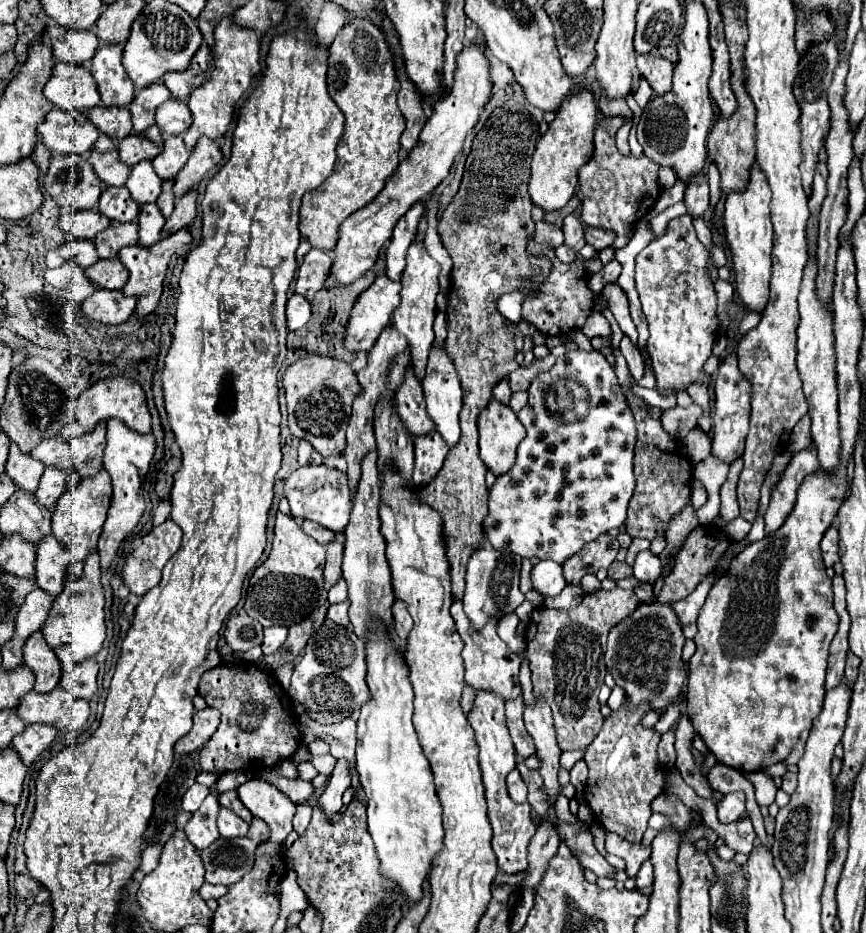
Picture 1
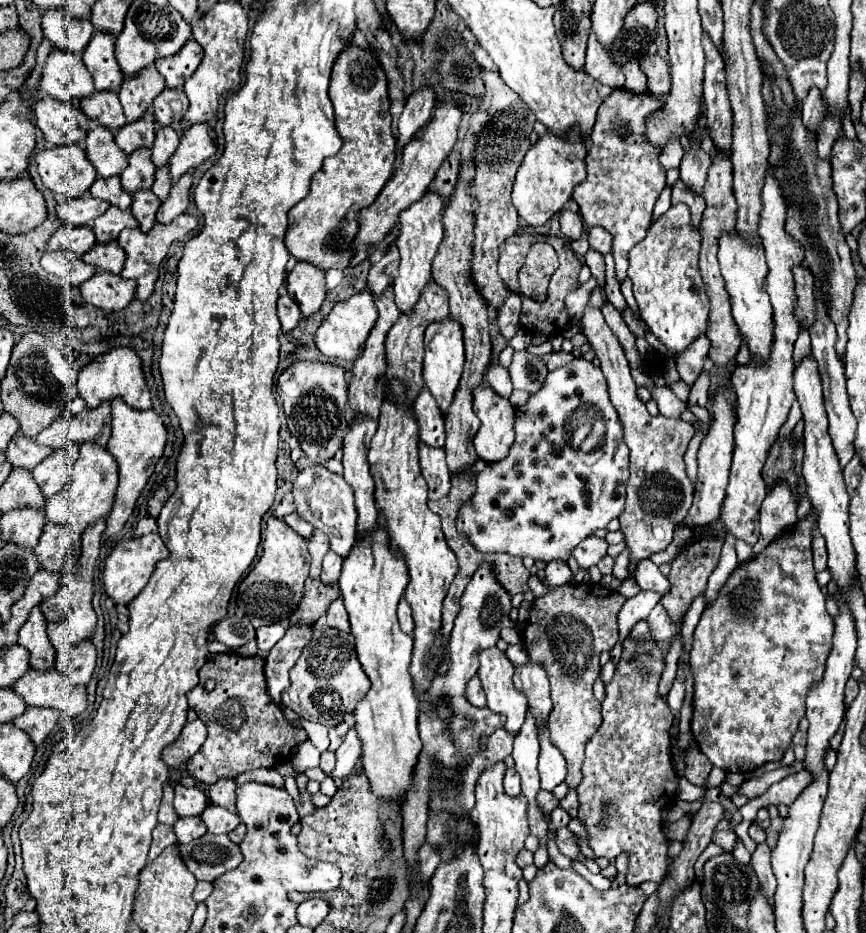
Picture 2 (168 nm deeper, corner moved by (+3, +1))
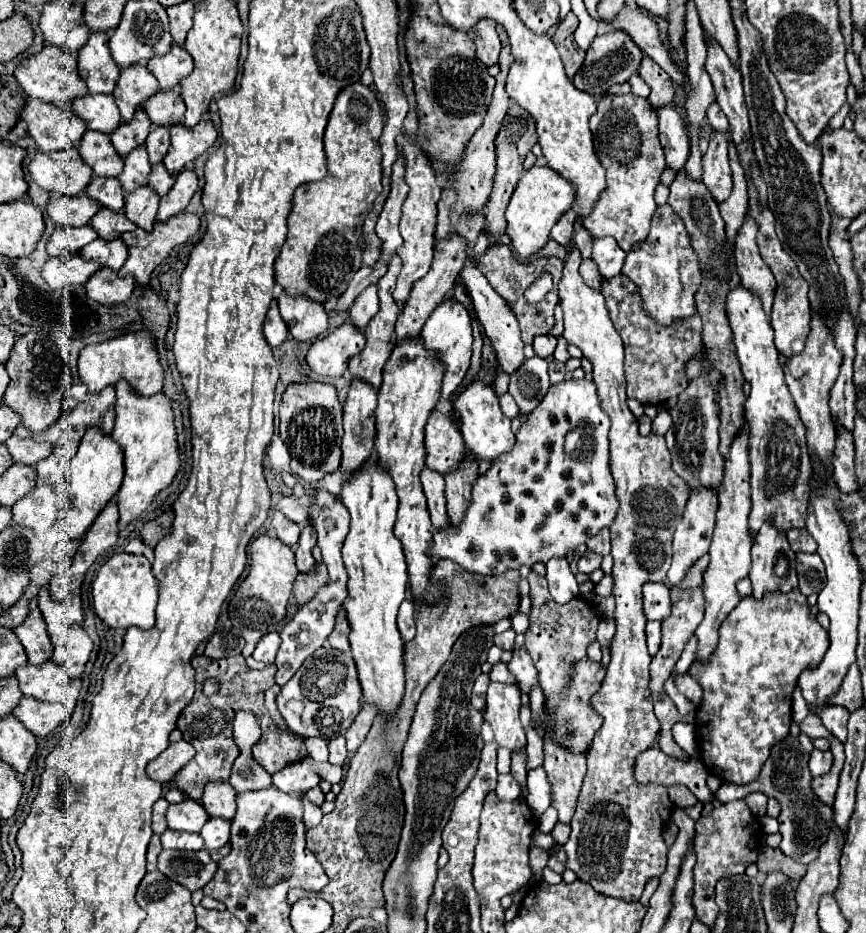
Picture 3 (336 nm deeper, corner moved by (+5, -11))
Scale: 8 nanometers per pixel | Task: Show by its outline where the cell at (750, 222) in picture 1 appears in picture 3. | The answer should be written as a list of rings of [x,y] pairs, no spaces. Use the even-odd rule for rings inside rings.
[[[738,286],[726,296],[726,312],[744,380],[752,386],[746,400],[744,418],[750,428],[750,536],[754,542],[762,524],[772,524],[780,532],[788,532],[790,528],[804,528],[810,504],[808,480],[812,476],[812,466],[804,438],[804,424],[782,380],[782,366],[778,362],[780,354],[774,346],[774,330],[768,316],[762,312],[762,302],[750,290]]]

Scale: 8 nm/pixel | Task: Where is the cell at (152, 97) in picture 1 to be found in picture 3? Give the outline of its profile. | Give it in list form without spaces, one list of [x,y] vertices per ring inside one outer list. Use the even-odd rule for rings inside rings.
[[[132,64],[128,68],[122,68],[116,88],[112,92],[120,108],[122,120],[130,120],[136,108],[150,96],[154,96],[154,92],[158,92],[158,82],[144,64]]]

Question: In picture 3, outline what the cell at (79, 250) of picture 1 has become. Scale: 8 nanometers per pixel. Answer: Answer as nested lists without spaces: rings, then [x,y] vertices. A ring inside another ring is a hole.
[[[88,224],[80,226],[80,228],[58,226],[46,243],[48,258],[56,258],[60,254],[78,254],[80,248],[90,244],[94,238],[98,238],[98,234]]]

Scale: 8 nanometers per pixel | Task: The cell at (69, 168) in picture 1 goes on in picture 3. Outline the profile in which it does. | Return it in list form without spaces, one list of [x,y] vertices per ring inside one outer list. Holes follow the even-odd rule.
[[[74,146],[58,152],[38,152],[28,164],[32,180],[46,192],[76,196],[92,180],[90,166],[80,158]]]

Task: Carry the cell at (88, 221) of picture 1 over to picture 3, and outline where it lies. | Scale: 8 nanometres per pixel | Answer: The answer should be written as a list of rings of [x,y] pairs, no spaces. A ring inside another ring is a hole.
[[[56,196],[48,200],[46,208],[56,224],[86,226],[88,220],[100,210],[100,204],[88,196]]]

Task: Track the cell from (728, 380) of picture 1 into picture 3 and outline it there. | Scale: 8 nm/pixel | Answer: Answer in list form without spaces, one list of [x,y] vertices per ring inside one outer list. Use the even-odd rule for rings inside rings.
[[[698,490],[698,492],[690,494],[690,500],[688,500],[686,510],[682,514],[682,522],[678,524],[678,528],[674,532],[674,540],[672,540],[672,566],[668,570],[668,584],[670,586],[678,586],[684,580],[688,568],[694,566],[694,562],[708,552],[710,542],[712,542],[716,506],[718,506],[716,494],[710,490]]]

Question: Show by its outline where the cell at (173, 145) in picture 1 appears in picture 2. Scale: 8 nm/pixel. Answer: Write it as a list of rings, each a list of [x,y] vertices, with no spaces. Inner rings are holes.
[[[164,126],[164,128],[158,128],[156,132],[156,142],[152,146],[152,162],[156,168],[162,168],[170,162],[172,154],[176,152],[180,144],[180,136],[178,132],[172,128],[172,126]]]

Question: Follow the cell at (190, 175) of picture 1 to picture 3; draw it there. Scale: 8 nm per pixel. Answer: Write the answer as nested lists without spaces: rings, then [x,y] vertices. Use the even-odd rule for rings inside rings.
[[[202,120],[196,126],[188,128],[184,124],[174,124],[170,128],[170,148],[164,156],[166,170],[174,176],[178,174],[188,162],[196,160],[200,154],[204,154],[208,148],[216,142],[216,128],[212,122]]]

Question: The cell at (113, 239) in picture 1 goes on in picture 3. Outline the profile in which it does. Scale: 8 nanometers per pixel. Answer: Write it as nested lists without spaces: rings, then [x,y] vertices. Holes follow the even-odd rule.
[[[102,208],[94,214],[94,218],[90,220],[92,228],[98,232],[98,236],[102,240],[114,240],[118,236],[122,236],[124,232],[134,230],[136,226],[124,216],[124,212],[112,212],[110,208]]]

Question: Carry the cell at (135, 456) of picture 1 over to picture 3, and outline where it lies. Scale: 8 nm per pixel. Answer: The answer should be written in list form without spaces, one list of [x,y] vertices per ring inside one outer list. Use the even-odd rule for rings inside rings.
[[[118,380],[116,396],[116,424],[112,438],[124,450],[126,474],[118,492],[120,528],[124,528],[152,504],[158,492],[170,486],[180,470],[180,452],[170,396],[166,396],[164,392],[158,392],[154,396],[140,396],[134,388],[130,388],[126,380]]]

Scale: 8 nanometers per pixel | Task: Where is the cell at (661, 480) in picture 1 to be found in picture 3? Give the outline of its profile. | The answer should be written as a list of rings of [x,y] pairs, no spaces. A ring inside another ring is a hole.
[[[572,246],[564,264],[564,274],[558,282],[560,306],[564,312],[564,338],[578,346],[584,358],[592,362],[600,406],[610,416],[610,470],[620,506],[610,526],[616,634],[610,644],[612,660],[606,678],[600,692],[592,698],[592,706],[604,718],[604,724],[586,754],[588,772],[570,822],[570,838],[562,848],[566,852],[564,866],[570,868],[578,880],[588,882],[604,896],[638,902],[646,880],[662,876],[666,870],[668,846],[662,840],[662,833],[666,826],[664,820],[672,816],[672,802],[668,800],[666,786],[638,784],[634,780],[634,756],[654,746],[660,730],[648,690],[648,666],[652,658],[644,634],[646,616],[642,610],[642,586],[650,580],[664,582],[670,568],[672,534],[682,518],[690,490],[686,488],[686,482],[672,472],[670,450],[666,448],[664,438],[656,434],[642,436],[638,432],[636,416],[626,406],[622,338],[608,316],[602,292],[590,288],[582,280],[578,272],[580,262],[580,250]]]

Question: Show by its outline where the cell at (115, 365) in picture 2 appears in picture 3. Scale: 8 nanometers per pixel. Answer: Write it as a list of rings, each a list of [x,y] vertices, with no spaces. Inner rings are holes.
[[[126,332],[106,342],[88,344],[80,352],[78,374],[80,374],[80,380],[88,386],[88,392],[94,392],[94,394],[106,388],[108,384],[116,384],[120,378],[128,380],[132,388],[138,388],[138,394],[146,394],[146,396],[160,392],[164,386],[164,370],[160,364],[154,336],[150,332]]]

